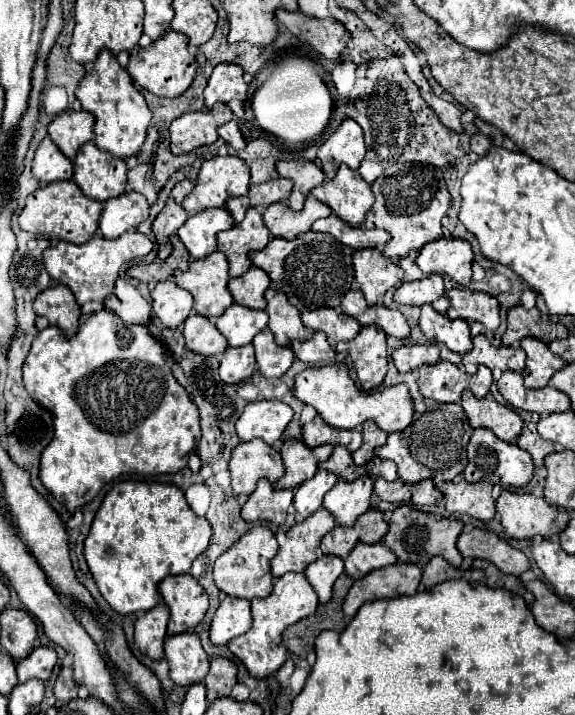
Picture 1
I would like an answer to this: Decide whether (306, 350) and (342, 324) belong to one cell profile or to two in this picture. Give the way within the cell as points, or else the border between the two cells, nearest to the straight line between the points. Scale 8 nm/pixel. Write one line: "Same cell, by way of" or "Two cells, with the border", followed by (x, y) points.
Two cells, with the border (314, 332), (325, 333), (329, 345), (334, 348)

